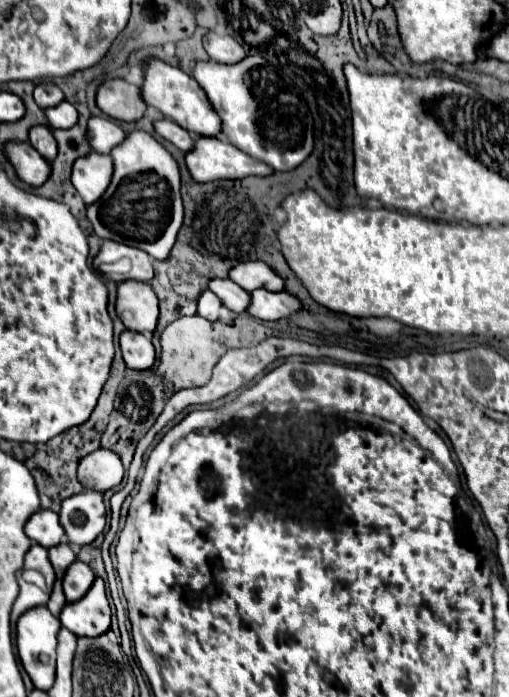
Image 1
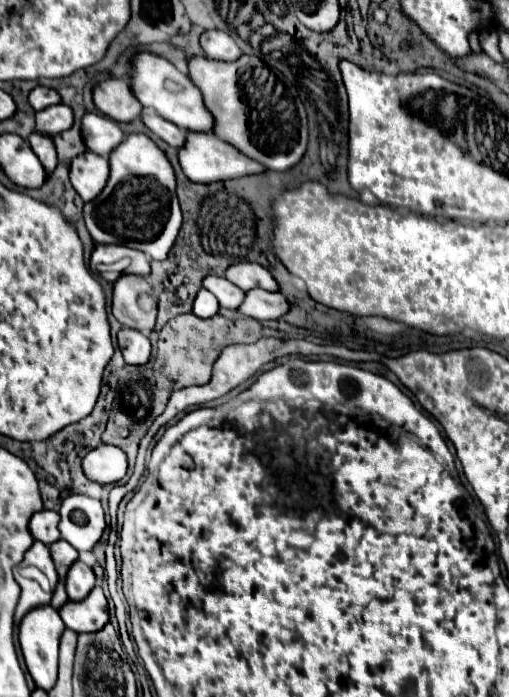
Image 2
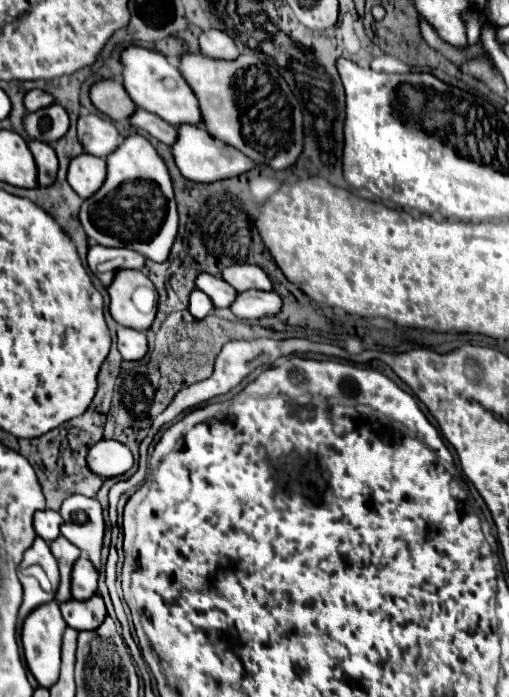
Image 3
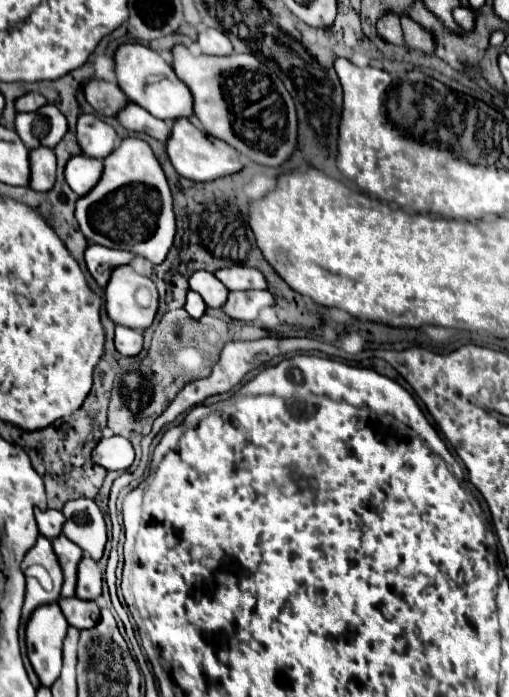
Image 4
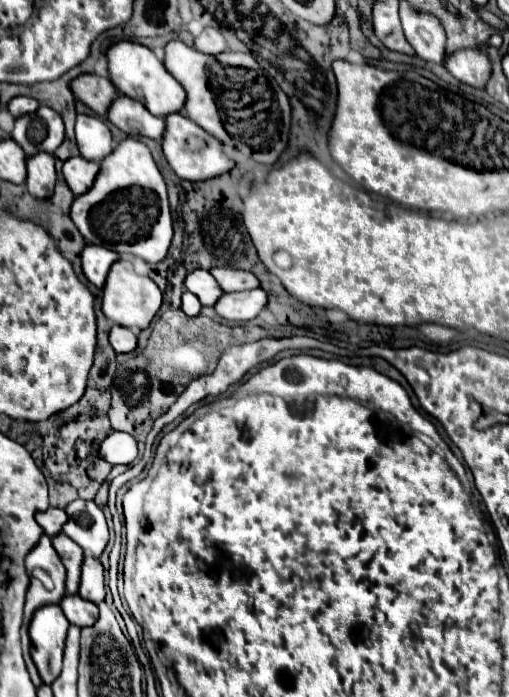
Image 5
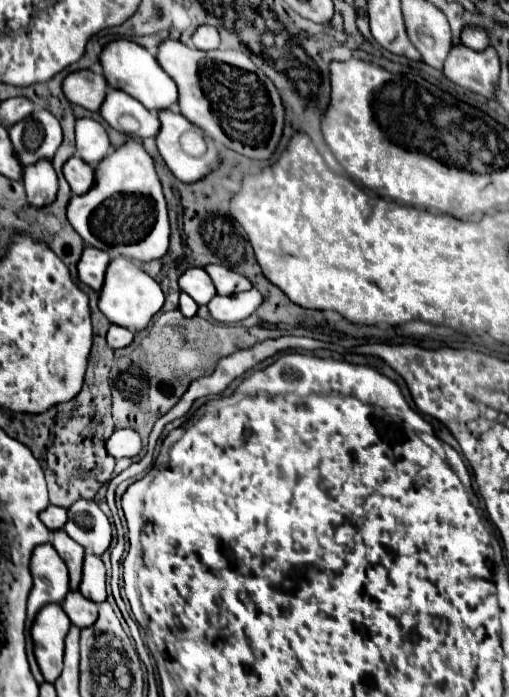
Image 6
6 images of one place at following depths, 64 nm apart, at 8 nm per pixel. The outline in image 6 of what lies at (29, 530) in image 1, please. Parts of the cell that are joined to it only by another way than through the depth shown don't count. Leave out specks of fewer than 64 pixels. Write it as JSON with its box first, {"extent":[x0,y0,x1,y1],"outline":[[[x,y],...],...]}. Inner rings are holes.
{"extent":[40,506,68,530],"outline":[[[48,506],[46,510],[40,512],[40,520],[50,528],[50,530],[58,530],[68,522],[68,514],[64,508],[60,506]]]}

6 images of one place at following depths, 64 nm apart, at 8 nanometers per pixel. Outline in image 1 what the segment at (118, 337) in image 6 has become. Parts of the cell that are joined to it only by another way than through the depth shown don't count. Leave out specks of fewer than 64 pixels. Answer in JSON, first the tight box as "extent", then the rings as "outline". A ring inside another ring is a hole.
{"extent":[120,330,154,370],"outline":[[[124,330],[120,334],[120,348],[122,348],[124,362],[128,368],[146,370],[154,364],[154,346],[150,338],[146,338],[140,332]]]}

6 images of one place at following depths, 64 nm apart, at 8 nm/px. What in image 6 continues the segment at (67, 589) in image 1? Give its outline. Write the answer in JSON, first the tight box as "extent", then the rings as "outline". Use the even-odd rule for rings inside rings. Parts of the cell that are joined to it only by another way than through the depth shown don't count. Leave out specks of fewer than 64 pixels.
{"extent":[80,554,106,602],"outline":[[[88,554],[84,558],[80,592],[94,602],[106,600],[106,568],[104,568],[104,562],[98,556]]]}

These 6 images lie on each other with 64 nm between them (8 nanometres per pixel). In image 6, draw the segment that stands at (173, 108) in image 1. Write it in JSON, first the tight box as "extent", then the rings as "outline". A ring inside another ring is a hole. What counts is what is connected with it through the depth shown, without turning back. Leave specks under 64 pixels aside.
{"extent":[100,40,178,110],"outline":[[[114,40],[110,42],[102,52],[100,52],[100,64],[104,70],[104,78],[110,88],[124,90],[128,96],[136,98],[142,106],[148,110],[160,110],[160,108],[170,108],[178,100],[178,88],[174,80],[164,74],[156,58],[142,46],[130,40]]]}

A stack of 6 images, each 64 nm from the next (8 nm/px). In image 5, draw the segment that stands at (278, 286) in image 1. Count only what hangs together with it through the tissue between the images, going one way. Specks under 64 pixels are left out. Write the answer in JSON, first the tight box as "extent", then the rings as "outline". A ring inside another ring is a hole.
{"extent":[210,268,260,292],"outline":[[[212,268],[210,274],[216,278],[222,292],[238,292],[238,290],[244,290],[242,286],[260,286],[258,278],[252,276],[250,272],[244,272],[244,270]]]}

